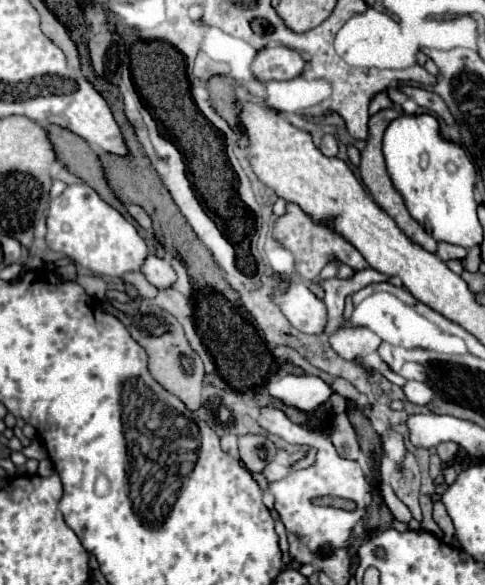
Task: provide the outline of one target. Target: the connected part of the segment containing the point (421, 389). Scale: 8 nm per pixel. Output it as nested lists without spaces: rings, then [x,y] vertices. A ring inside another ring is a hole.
[[[413,380],[403,386],[403,392],[409,402],[419,404],[419,406],[427,406],[435,398],[435,392],[431,390],[431,386],[427,386],[423,382],[413,382]]]

